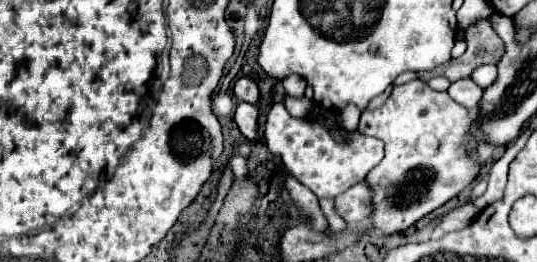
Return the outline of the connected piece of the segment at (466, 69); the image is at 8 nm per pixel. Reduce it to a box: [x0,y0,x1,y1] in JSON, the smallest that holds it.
[419,20,505,82]

